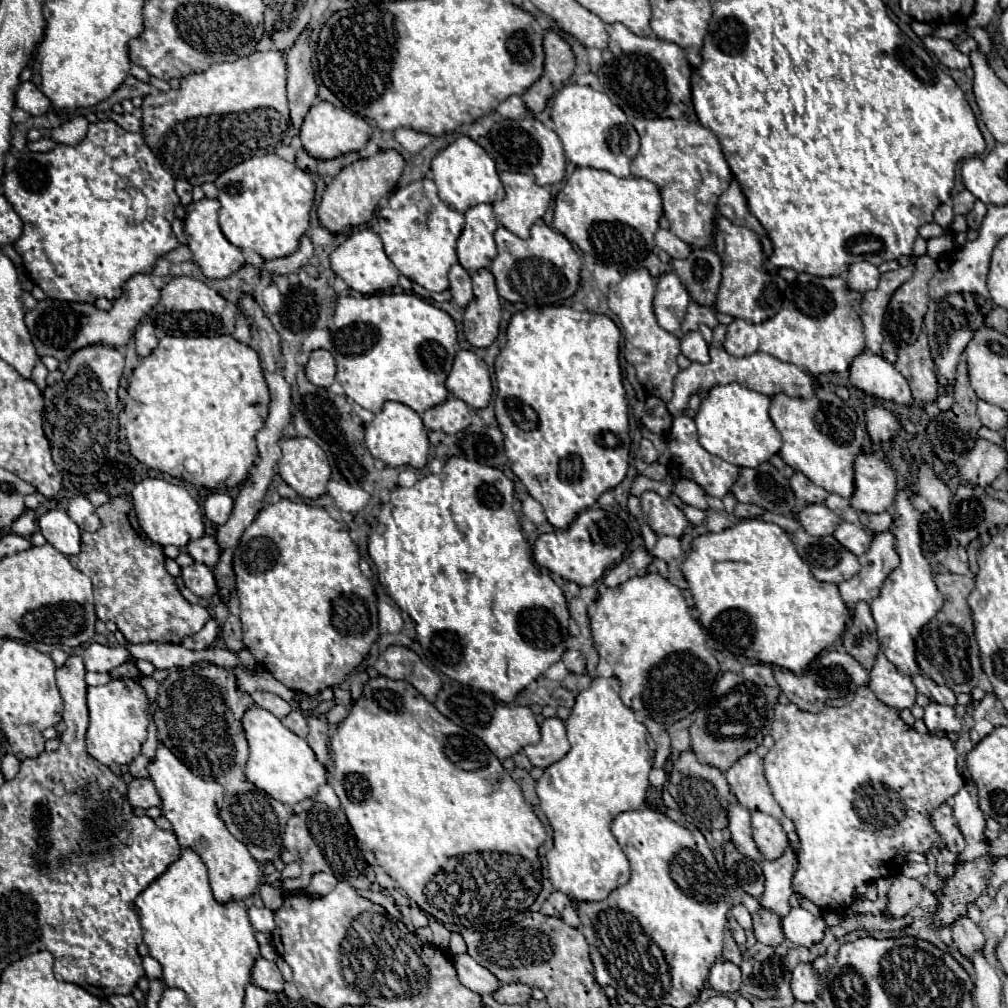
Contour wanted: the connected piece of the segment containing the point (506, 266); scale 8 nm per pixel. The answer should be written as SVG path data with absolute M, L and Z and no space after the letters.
M538 220L530 228L528 240L518 238L504 226L498 226L498 230L494 232L494 240L498 246L498 256L492 260L490 272L494 274L498 294L504 300L524 302L532 308L540 308L560 304L576 292L582 262L572 244L560 232L548 228L542 220Z

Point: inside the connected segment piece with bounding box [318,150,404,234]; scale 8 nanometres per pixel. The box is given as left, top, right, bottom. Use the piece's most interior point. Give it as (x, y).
(350, 199)

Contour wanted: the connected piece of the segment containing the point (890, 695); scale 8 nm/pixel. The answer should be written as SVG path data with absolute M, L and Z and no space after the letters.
M878 654L874 668L870 670L870 684L868 688L876 694L880 702L892 706L896 710L912 708L916 700L916 688L912 678L900 674L884 654Z

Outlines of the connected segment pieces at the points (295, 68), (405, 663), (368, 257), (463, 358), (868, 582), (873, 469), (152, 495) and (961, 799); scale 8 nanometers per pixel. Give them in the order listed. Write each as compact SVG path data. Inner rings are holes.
M306 34L298 38L298 42L286 54L286 70L288 70L288 106L290 106L290 120L294 128L302 126L302 120L312 108L316 100L318 86L314 82L312 70L312 50L308 48Z
M404 646L386 648L374 666L386 678L410 682L430 702L436 700L442 686L440 678L418 658L418 654Z
M372 230L354 232L344 244L340 244L330 254L330 264L332 264L332 270L336 272L336 276L340 276L352 290L356 290L360 294L386 292L398 284L398 276L400 276L396 266L386 256L380 236L374 234Z
M460 350L446 378L446 390L476 410L486 408L492 398L492 382L486 362L470 350Z
M892 530L876 534L868 552L858 556L858 560L862 566L860 572L854 578L838 584L840 596L848 606L860 600L872 602L880 594L880 586L886 580L886 576L900 564L896 552L896 538Z
M860 454L854 462L854 496L850 498L852 508L860 510L860 512L886 512L896 498L898 492L898 480L896 480L896 472L894 468L878 454Z
M146 478L134 486L132 504L136 508L142 530L152 542L160 546L172 544L176 548L184 548L190 540L204 536L204 522L198 502L182 486L170 484L162 478Z
M966 782L958 790L958 794L952 798L952 810L954 810L954 818L964 836L970 836L978 842L986 840L984 836L986 818L982 810L978 808L978 794L976 794L974 782Z

